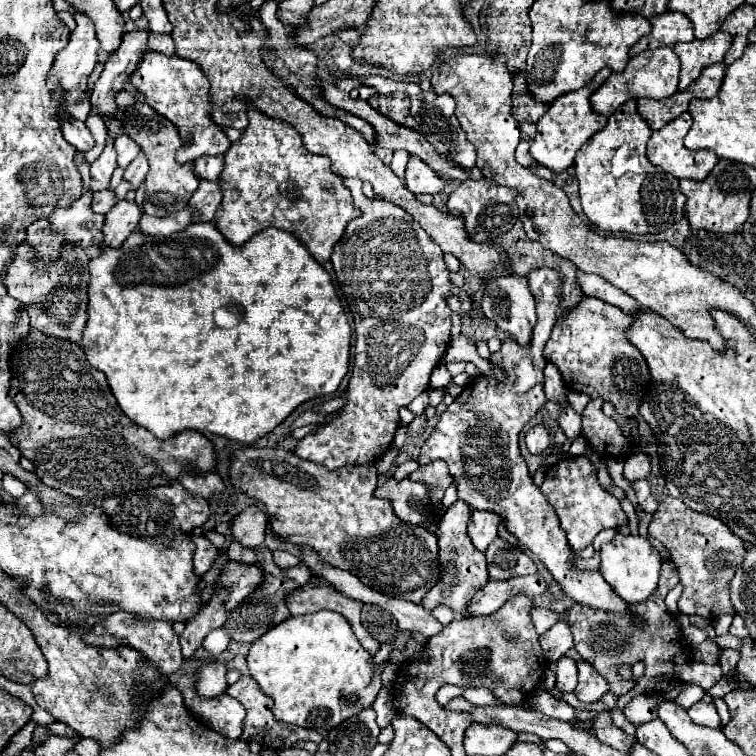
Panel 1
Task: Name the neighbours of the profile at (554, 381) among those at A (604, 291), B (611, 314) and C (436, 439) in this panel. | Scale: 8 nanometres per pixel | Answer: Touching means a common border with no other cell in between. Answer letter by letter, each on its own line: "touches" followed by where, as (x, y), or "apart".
A: apart
B: touches (560, 374)
C: touches (544, 381)

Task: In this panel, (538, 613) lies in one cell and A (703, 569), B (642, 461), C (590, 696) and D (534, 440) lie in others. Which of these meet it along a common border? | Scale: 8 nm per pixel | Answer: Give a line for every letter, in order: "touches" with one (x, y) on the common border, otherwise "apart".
A: touches (676, 569)
B: apart
C: touches (595, 669)
D: apart

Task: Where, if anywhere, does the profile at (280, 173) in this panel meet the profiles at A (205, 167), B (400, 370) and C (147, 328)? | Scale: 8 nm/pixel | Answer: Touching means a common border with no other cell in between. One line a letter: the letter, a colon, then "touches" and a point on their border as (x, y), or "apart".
A: touches (223, 167)
B: touches (351, 220)
C: touches (263, 230)

